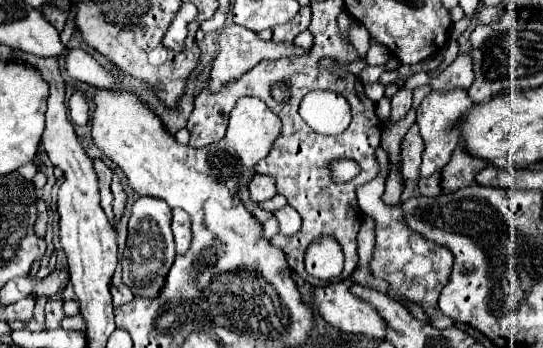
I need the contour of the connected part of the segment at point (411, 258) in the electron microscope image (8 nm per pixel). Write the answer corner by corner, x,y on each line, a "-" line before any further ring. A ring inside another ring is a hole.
383,148
377,150
377,160
381,166
379,176
375,180
371,180
369,184
357,188
359,206
367,206
367,214
371,214
375,218
375,250
373,250
373,258
369,262
369,270
375,278
389,282
391,298
395,298
395,300
407,298
411,302
417,302
427,312
432,326
439,330
451,328
455,322
449,316
441,314
438,298
443,286
447,284
451,268
453,268
453,252
445,246
425,240
419,232
409,230
409,226
405,224
401,206
385,206
381,202
381,190
385,188
385,176
387,176
387,152

